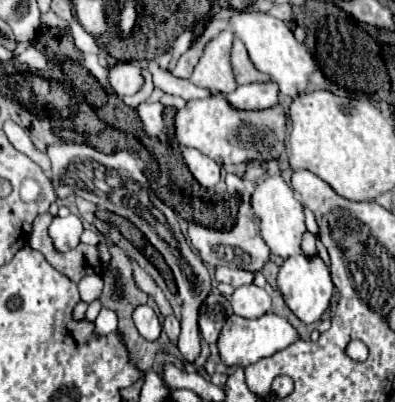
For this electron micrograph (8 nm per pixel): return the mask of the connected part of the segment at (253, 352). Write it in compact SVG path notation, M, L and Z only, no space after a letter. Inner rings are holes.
M232 314L222 332L220 332L220 338L218 338L218 350L220 350L220 358L226 366L250 366L250 364L256 364L258 360L262 358L268 358L284 348L288 348L290 344L294 344L298 340L298 332L292 328L292 324L282 318L282 316L276 316L276 314L266 314L266 316L260 316L260 318L242 318L242 316L236 316Z

